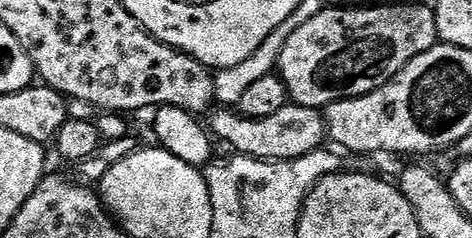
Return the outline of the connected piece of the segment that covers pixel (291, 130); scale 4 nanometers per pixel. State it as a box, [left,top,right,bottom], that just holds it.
[210,103,328,161]

